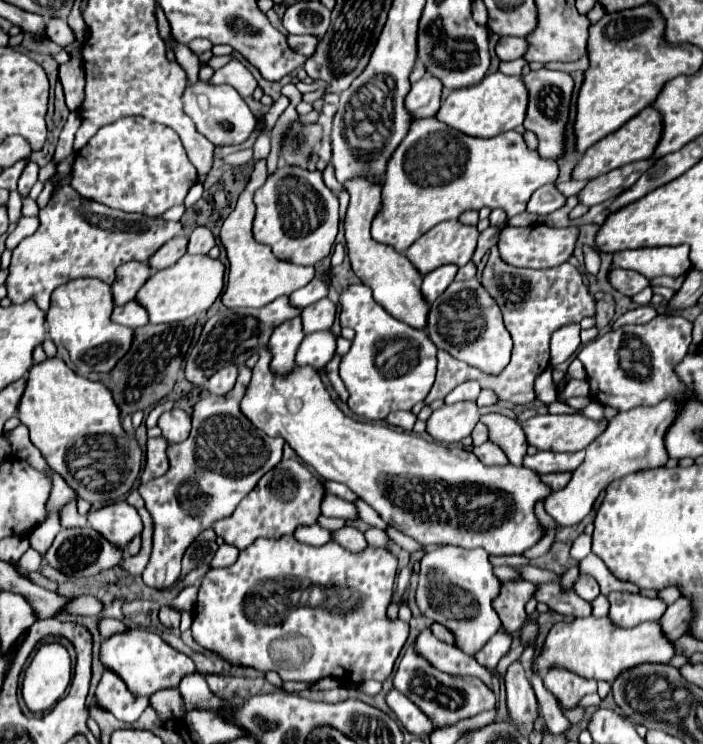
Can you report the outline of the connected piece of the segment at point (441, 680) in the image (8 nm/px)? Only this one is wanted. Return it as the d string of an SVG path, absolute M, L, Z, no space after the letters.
M414 644L406 650L402 662L398 664L398 670L396 670L396 676L394 676L394 686L398 692L402 692L406 698L410 698L436 726L442 726L442 724L456 724L458 720L464 720L464 718L470 718L470 716L476 716L484 710L492 710L496 706L496 696L494 692L476 676L452 676L452 674L444 674L440 670L436 670L426 658L422 658L416 650L414 650Z

